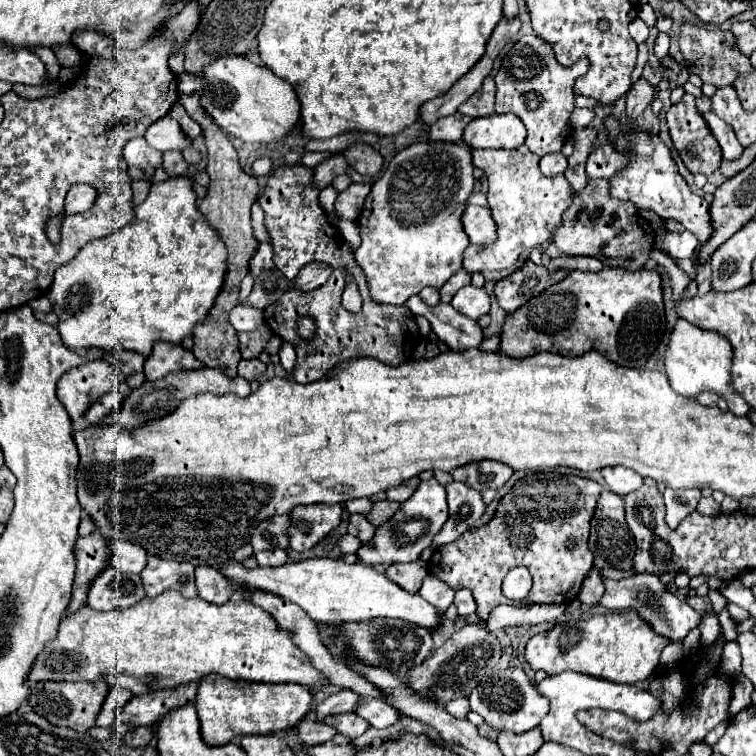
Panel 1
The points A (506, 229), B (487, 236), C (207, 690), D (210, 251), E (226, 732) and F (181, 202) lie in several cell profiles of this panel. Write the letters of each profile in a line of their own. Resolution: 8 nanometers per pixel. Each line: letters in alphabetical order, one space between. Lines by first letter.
A
B
C E
D F

